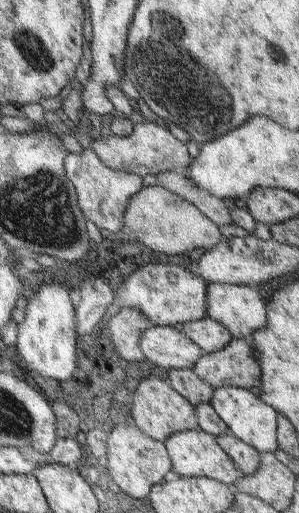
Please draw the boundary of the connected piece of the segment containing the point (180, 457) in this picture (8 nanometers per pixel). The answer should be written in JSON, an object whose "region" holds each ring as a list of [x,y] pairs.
{"region":[[[201,430],[179,431],[164,440],[169,453],[172,470],[180,477],[207,477],[233,486],[243,474],[234,462],[219,448],[215,437]]]}

